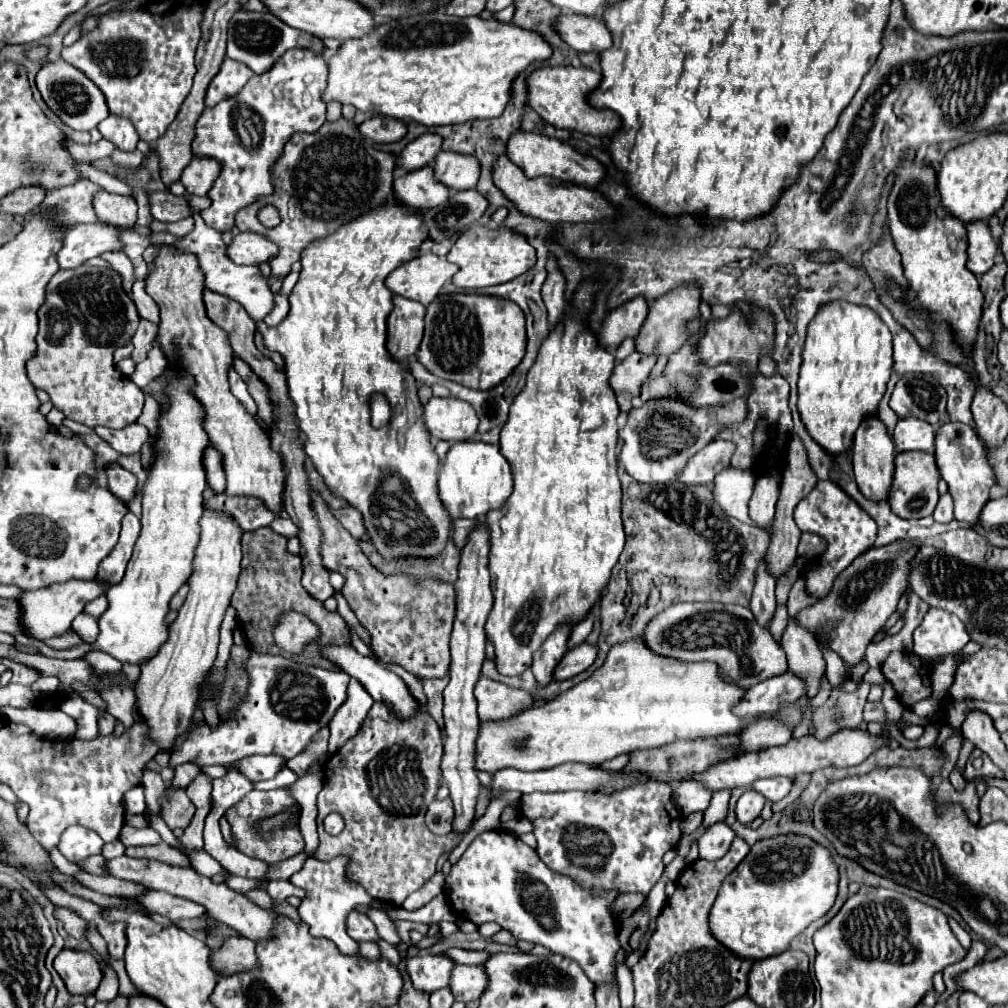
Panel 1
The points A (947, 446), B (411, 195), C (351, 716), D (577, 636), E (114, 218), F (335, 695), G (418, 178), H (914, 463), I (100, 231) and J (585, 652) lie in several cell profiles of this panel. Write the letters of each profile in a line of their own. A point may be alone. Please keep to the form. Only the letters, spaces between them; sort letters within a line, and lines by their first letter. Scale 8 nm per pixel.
A
B G
C
D
E
F
H
I
J

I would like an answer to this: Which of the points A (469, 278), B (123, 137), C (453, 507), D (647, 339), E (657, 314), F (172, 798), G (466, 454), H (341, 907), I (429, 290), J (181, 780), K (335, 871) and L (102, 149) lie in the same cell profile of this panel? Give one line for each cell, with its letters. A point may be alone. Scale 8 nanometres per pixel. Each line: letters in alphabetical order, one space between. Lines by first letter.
A
B
C G
D E
F
H K
I
J
L

